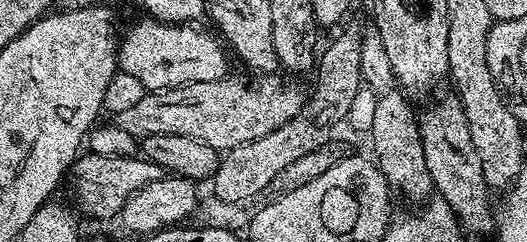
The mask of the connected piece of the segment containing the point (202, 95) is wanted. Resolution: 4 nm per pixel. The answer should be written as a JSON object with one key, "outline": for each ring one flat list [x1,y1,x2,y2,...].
{"outline":[[277,72,246,76,250,77,227,75,218,81,148,91,144,99,117,113,116,123,135,139,148,135,188,135,196,143,208,143,208,147,225,151,240,147,240,143,264,139,264,135,272,135,288,119,300,115,308,93,294,82,297,80,286,75,278,77]]}

